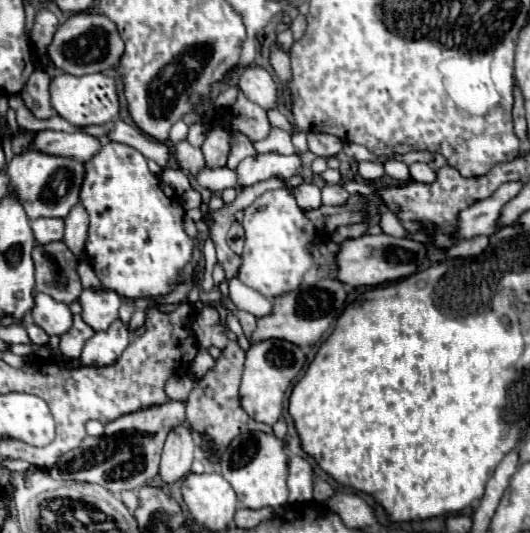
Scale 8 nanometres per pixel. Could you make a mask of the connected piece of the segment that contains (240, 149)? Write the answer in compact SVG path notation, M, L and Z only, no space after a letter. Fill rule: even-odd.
M231 131L231 153L229 153L227 167L237 169L239 161L243 161L249 155L257 155L257 151L253 149L253 143L247 137L243 137L243 133Z

